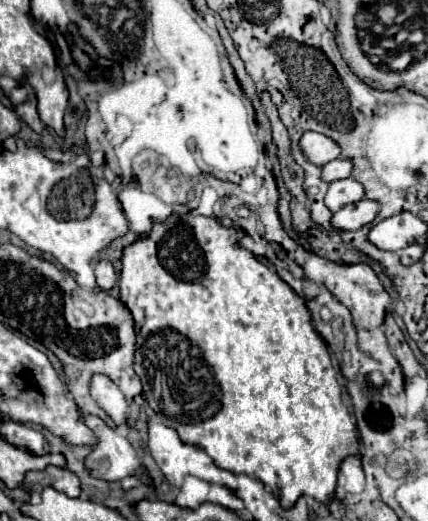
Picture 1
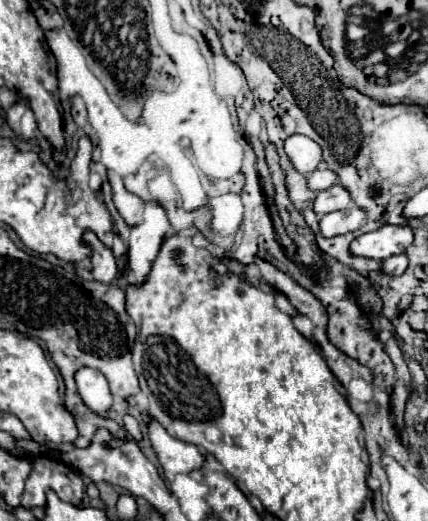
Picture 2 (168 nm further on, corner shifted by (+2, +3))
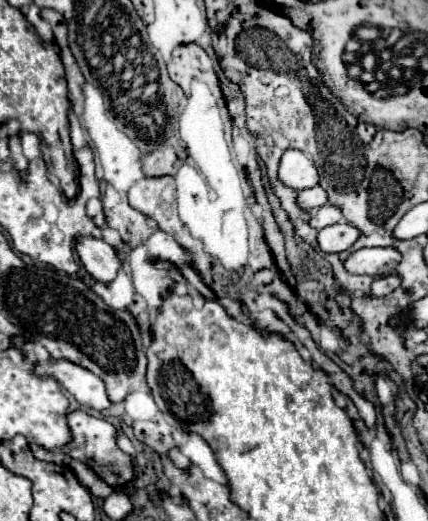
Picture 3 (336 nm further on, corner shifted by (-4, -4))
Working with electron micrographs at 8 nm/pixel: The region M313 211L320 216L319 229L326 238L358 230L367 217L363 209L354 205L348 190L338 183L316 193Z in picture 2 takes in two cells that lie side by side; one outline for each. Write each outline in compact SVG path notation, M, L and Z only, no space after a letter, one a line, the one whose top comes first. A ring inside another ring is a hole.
M335 183L333 186L316 193L314 197L313 211L319 216L345 210L354 205L347 189L342 184Z
M351 205L345 210L320 216L319 229L323 237L332 238L358 230L366 222L366 217L367 213L363 209Z

